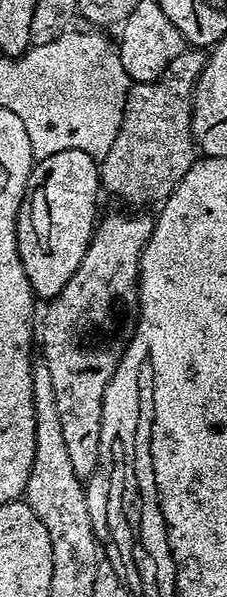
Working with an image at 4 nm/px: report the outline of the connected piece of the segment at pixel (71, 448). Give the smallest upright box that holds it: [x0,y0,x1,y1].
[40,212,154,480]

